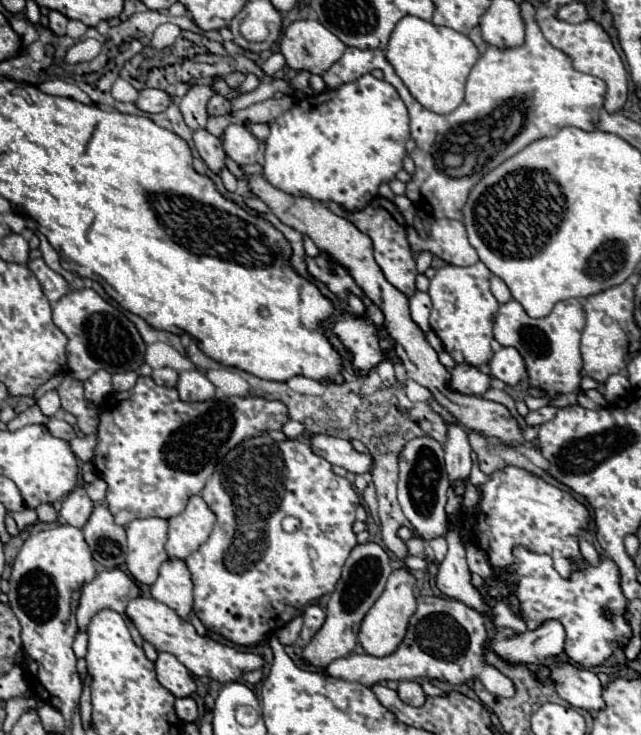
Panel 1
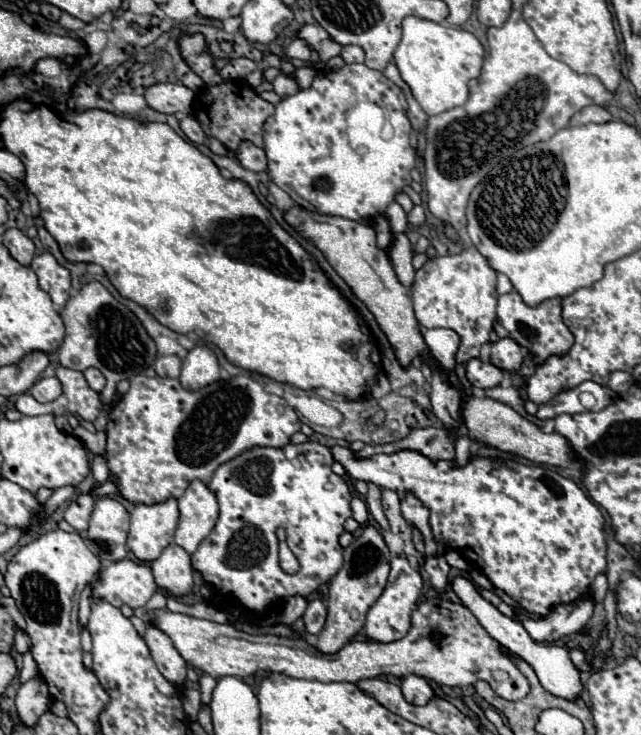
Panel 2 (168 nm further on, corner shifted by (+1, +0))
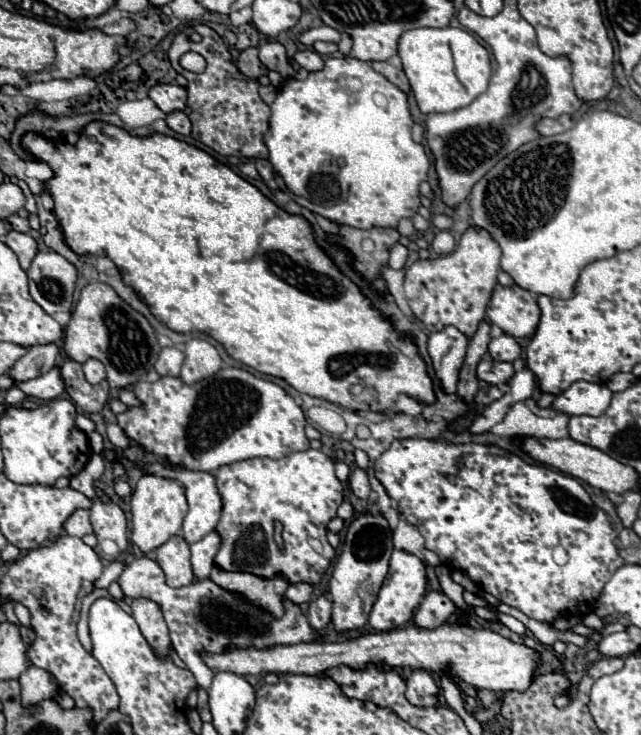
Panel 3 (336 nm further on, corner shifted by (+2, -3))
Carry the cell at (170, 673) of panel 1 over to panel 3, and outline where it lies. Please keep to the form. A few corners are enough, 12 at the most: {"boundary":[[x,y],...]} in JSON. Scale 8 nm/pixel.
{"boundary":[[134,599],[132,617],[156,657],[170,657],[170,633],[160,607]]}

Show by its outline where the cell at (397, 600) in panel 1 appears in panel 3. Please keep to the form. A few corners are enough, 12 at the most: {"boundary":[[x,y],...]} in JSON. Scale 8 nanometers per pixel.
{"boundary":[[394,551],[370,627],[406,625],[426,593],[426,567]]}

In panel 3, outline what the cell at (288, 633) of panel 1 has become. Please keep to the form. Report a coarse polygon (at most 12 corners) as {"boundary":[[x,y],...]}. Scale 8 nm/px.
{"boundary":[[306,583],[290,585],[286,599],[302,605],[312,597]]}

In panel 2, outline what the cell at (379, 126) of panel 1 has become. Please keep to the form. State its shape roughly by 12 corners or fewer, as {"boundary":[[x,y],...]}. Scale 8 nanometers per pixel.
{"boundary":[[345,64],[275,104],[273,182],[369,220],[409,186],[403,90]]}

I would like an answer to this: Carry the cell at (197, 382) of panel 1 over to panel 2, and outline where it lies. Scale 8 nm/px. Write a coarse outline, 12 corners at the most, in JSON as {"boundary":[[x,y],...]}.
{"boundary":[[207,346],[183,360],[183,388],[195,390],[219,380],[219,362]]}

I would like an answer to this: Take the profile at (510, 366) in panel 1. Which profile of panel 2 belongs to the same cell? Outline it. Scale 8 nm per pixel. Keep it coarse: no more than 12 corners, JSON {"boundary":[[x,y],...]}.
{"boundary":[[513,338],[493,342],[491,364],[519,370],[523,356]]}

